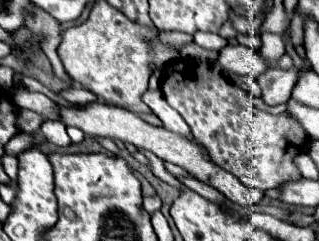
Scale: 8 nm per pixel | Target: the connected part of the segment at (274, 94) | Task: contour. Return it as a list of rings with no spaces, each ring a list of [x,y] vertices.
[[[268,70],[258,78],[262,100],[270,106],[290,100],[290,94],[298,82],[298,70]]]

